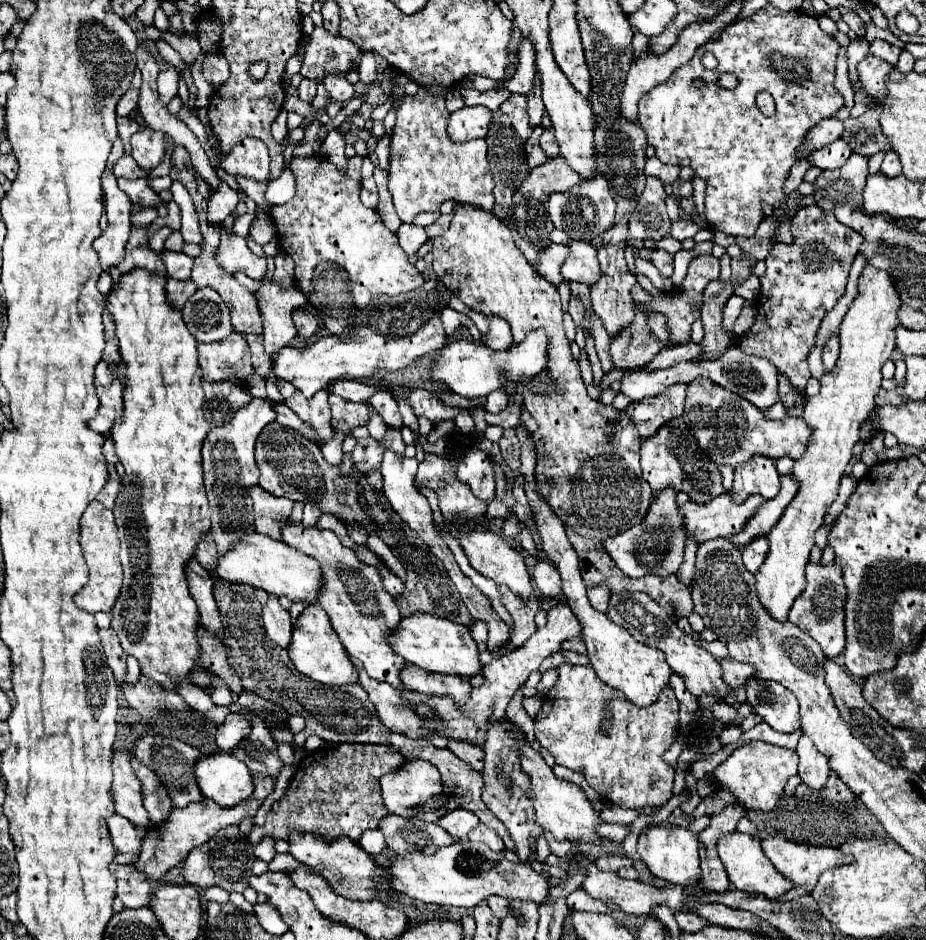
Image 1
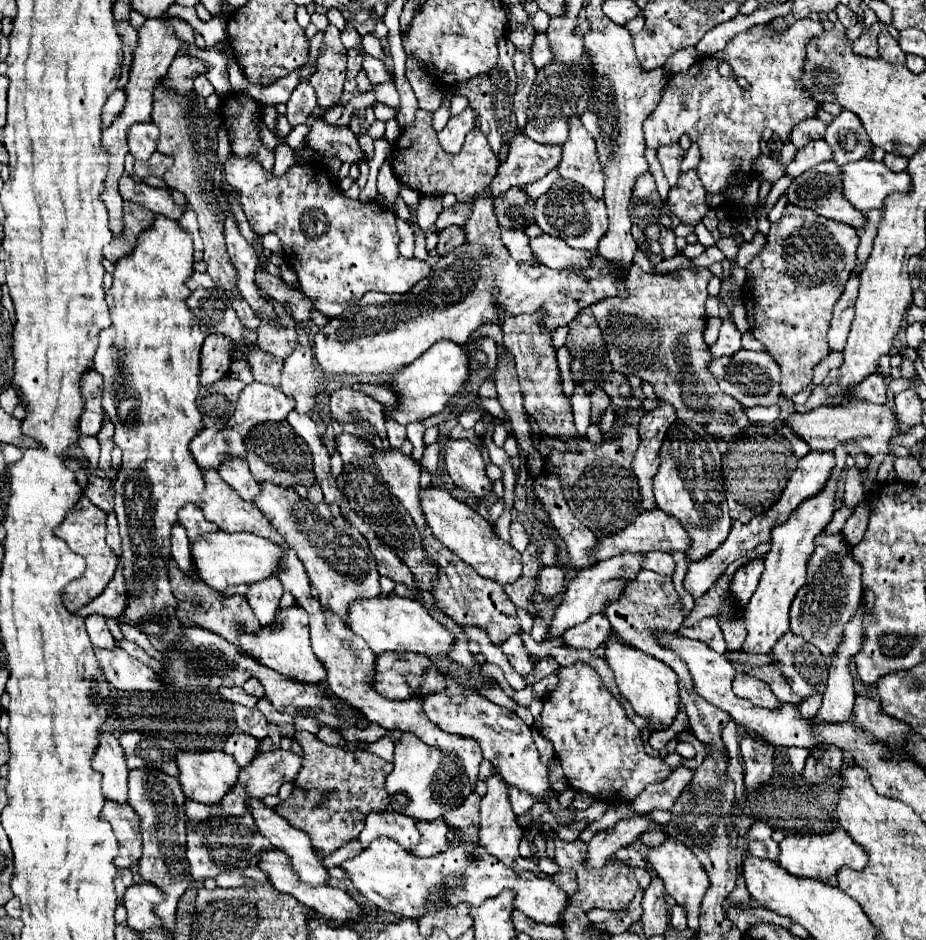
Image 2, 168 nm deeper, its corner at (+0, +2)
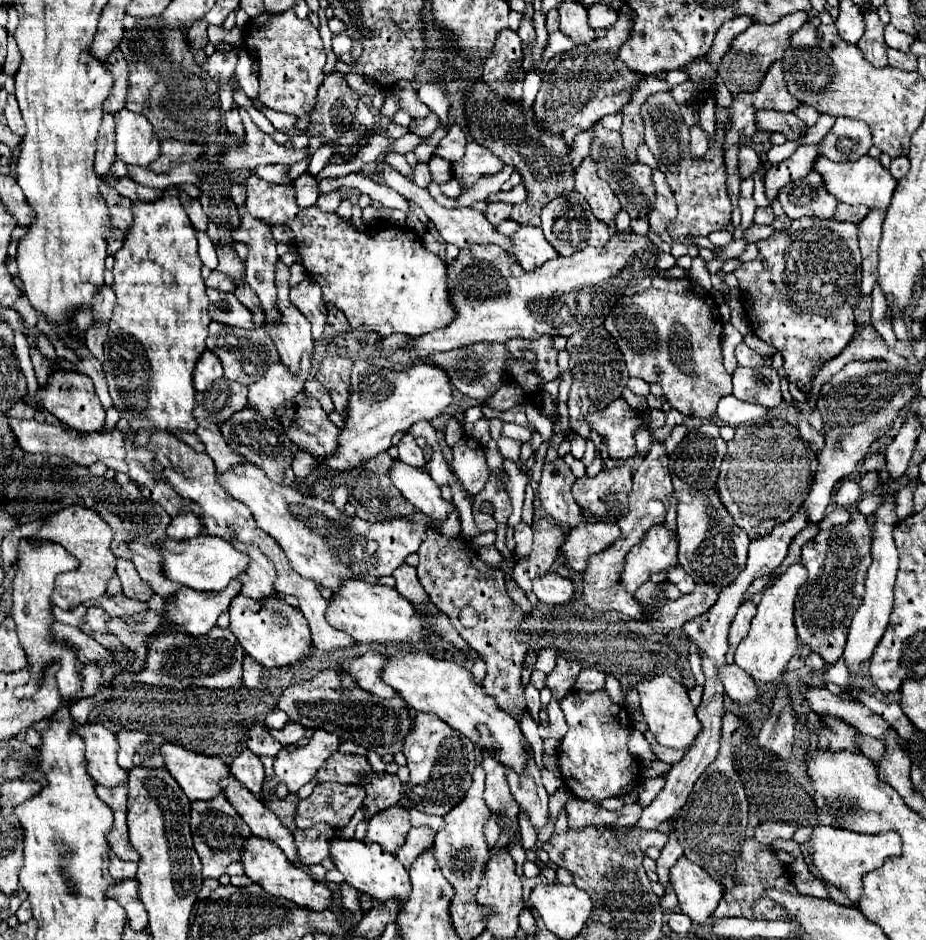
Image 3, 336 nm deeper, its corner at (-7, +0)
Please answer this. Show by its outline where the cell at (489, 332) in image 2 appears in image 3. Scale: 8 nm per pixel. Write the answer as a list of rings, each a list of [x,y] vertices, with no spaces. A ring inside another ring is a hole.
[[[527,401],[527,403],[525,413],[529,423],[540,433],[543,441],[548,441],[553,435],[553,422],[539,414],[531,401]]]

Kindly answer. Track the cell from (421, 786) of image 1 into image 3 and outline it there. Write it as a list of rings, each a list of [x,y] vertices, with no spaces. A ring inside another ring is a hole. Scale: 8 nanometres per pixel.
[[[419,712],[411,732],[405,738],[403,754],[407,758],[409,782],[401,786],[401,806],[417,808],[425,814],[445,816],[453,806],[459,804],[467,786],[471,786],[471,770],[475,770],[475,752],[473,742],[463,738],[447,722],[435,718],[435,714]]]

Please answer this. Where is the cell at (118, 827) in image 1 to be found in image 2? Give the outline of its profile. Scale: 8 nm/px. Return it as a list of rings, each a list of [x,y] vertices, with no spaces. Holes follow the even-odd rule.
[[[106,802],[100,818],[112,824],[112,830],[116,832],[116,838],[120,844],[120,854],[116,856],[114,864],[118,868],[132,868],[142,856],[140,818],[128,804],[120,806],[112,802]]]

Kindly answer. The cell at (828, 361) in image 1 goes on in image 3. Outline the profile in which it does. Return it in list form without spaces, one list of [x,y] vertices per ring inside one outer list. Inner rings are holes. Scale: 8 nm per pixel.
[[[869,210],[867,218],[859,222],[859,250],[863,256],[863,282],[861,282],[863,294],[871,294],[871,288],[877,282],[877,254],[885,216],[887,210]]]

